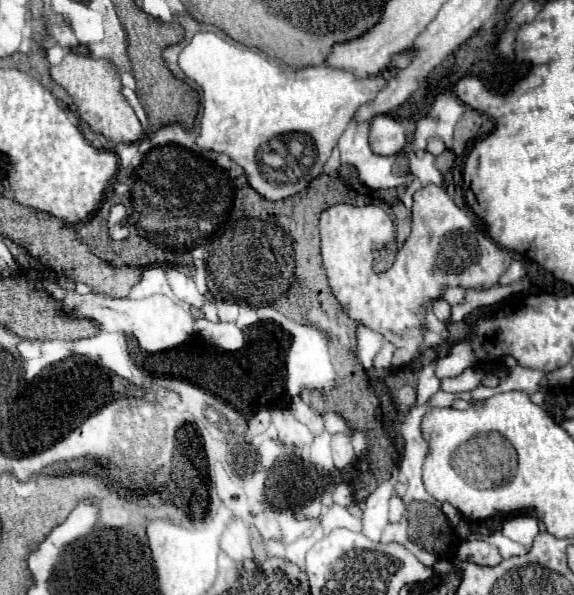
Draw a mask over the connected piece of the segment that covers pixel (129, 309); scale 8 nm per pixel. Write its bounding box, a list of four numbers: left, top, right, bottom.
[37,278,193,352]

